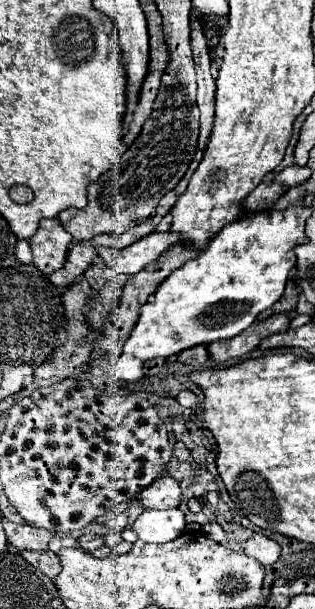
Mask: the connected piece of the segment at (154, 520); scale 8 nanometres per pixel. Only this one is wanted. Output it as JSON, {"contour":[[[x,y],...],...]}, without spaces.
{"contour":[[[179,508],[171,510],[145,510],[133,524],[133,530],[145,542],[167,542],[175,540],[187,530],[185,514]]]}

